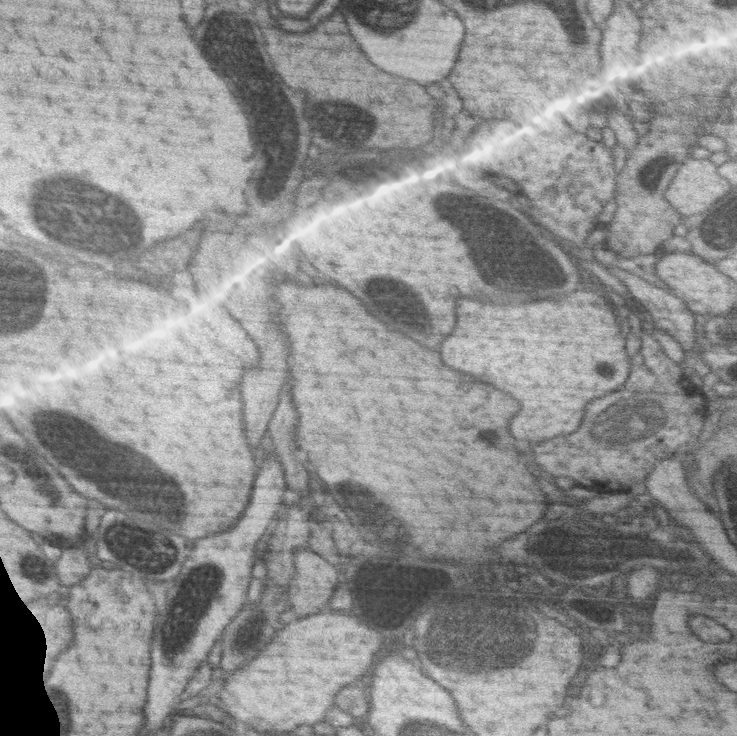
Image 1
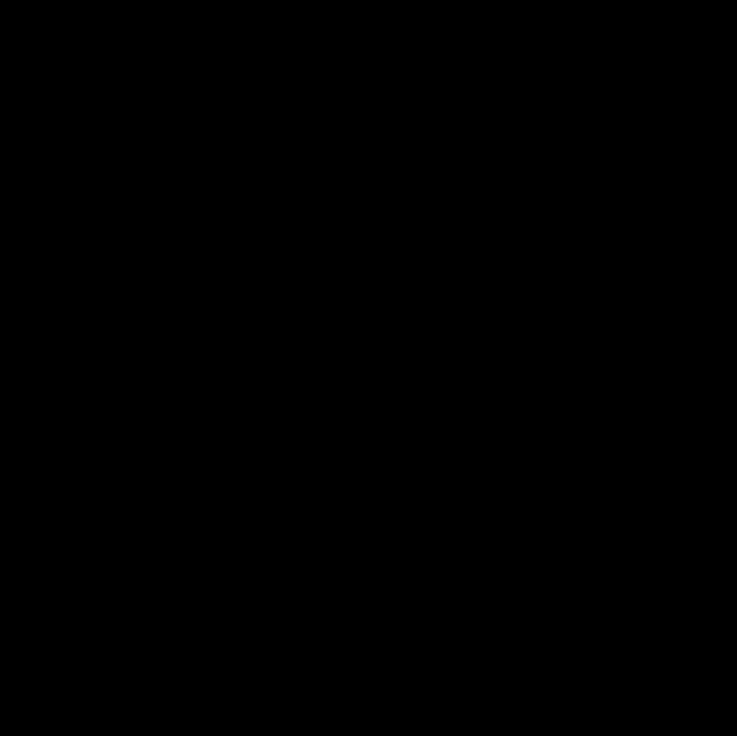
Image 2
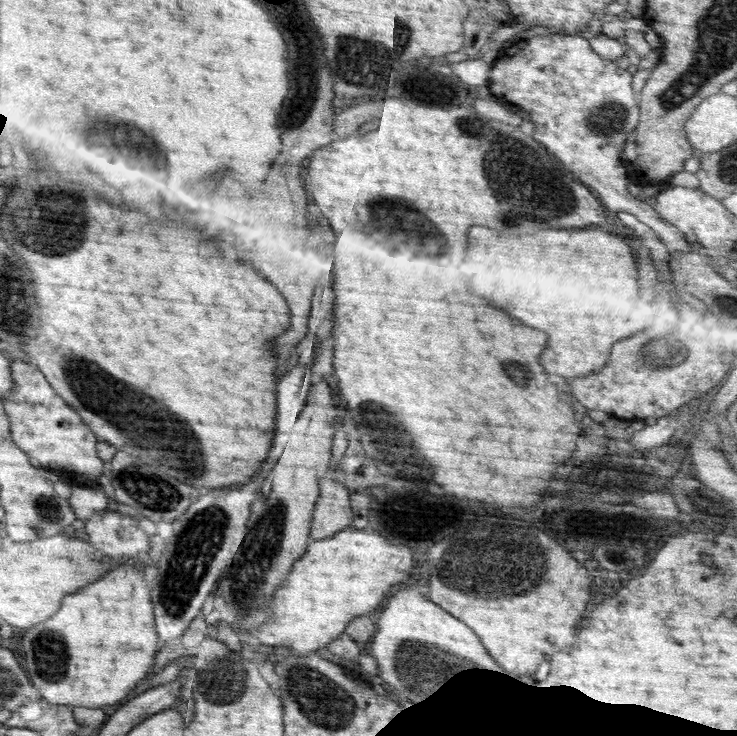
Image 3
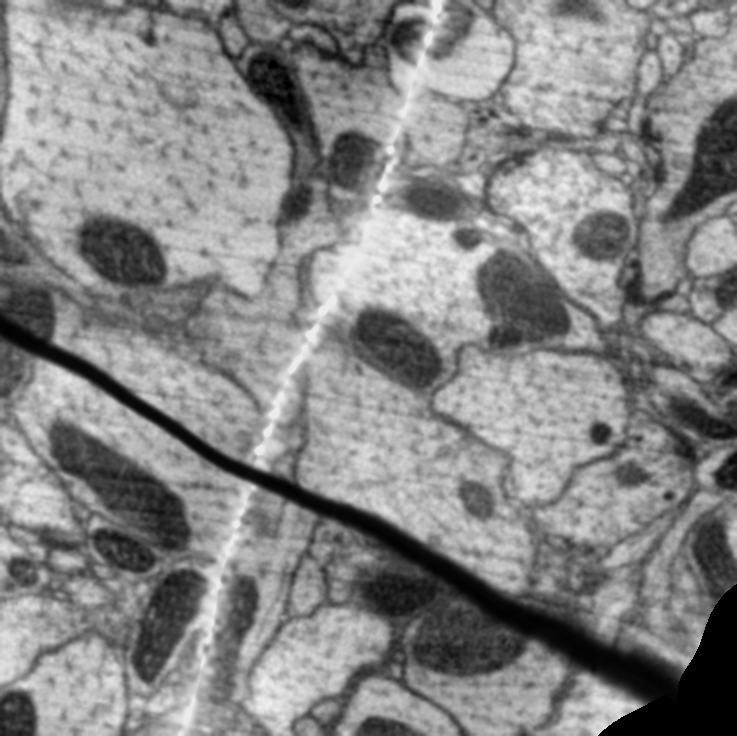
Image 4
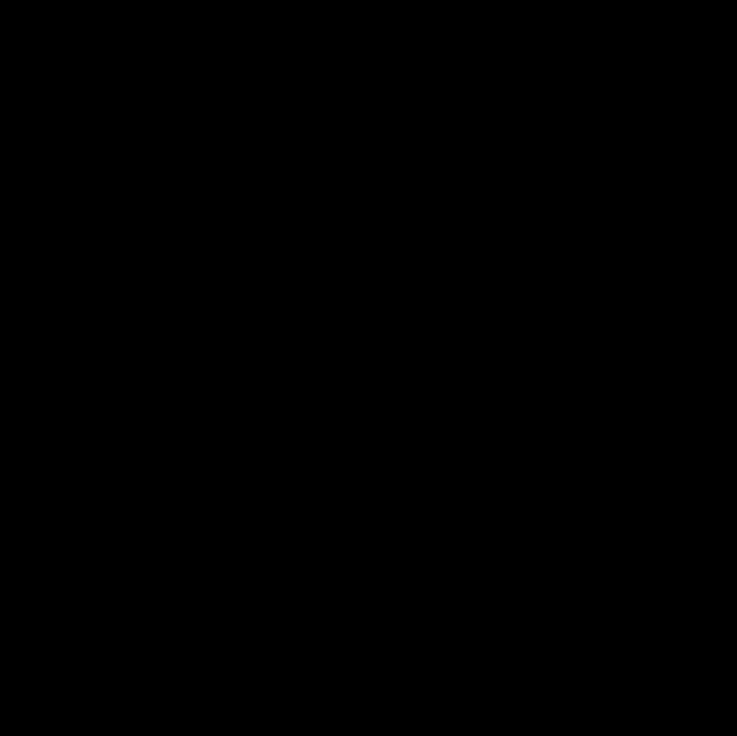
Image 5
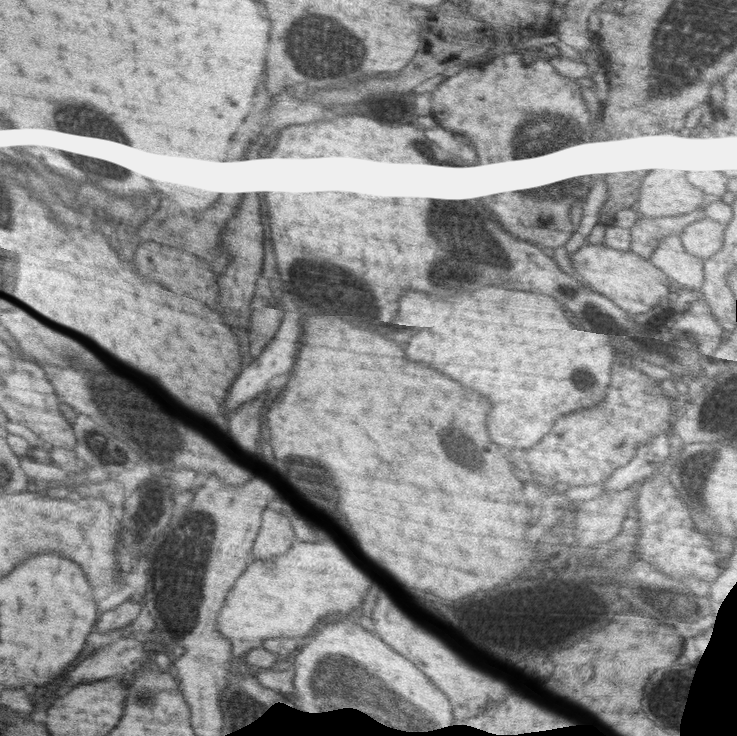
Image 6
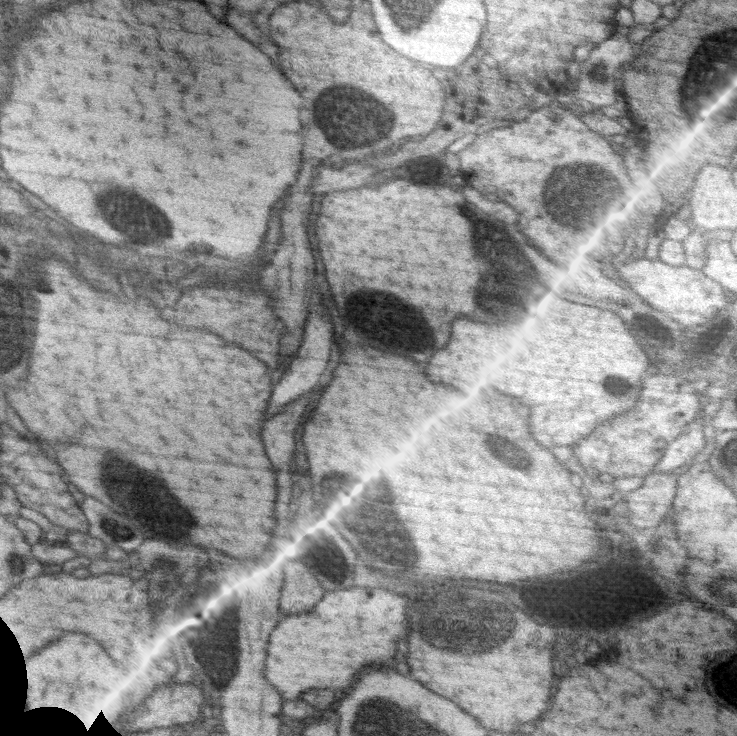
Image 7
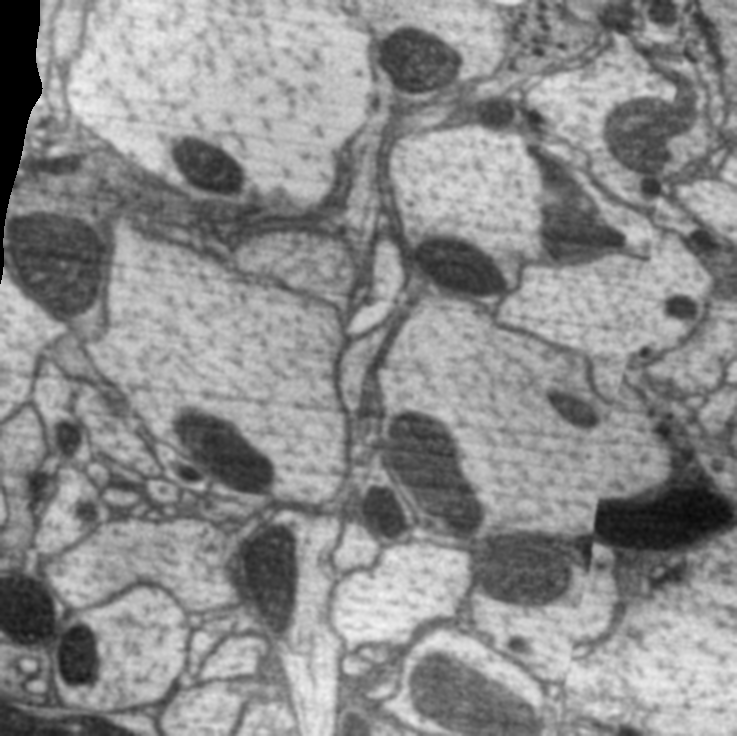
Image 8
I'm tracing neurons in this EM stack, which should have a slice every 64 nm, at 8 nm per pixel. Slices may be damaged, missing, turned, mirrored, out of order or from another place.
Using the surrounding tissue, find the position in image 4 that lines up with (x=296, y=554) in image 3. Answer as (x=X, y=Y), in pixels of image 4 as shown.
(x=267, y=628)

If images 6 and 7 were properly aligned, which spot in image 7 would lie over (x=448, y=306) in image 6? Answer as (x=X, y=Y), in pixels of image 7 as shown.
(x=498, y=329)

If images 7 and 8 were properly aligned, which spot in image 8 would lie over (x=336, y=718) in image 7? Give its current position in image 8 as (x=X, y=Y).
(x=394, y=671)

